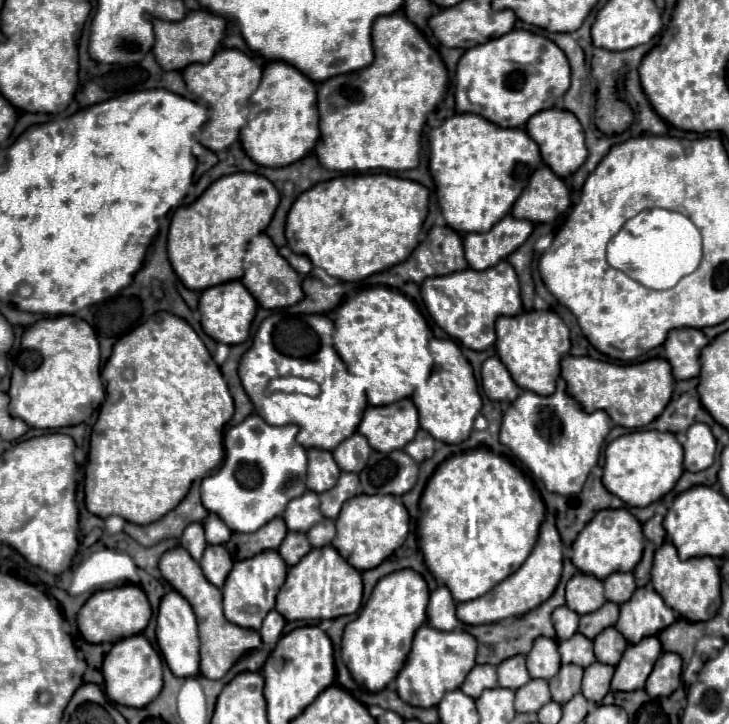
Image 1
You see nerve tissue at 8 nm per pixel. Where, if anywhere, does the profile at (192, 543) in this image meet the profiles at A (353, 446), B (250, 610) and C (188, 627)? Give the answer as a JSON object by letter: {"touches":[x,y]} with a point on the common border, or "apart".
{"A":"apart","B":"apart","C":"apart"}

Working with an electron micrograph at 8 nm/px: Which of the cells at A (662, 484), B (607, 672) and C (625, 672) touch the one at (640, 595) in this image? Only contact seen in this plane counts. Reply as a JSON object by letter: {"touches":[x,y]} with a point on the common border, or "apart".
{"A":"apart","B":"apart","C":{"touches":[643,638]}}

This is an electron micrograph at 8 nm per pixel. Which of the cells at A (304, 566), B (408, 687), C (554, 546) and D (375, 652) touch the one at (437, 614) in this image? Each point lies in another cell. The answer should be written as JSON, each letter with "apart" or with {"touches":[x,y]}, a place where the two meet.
{"A":"apart","B":{"touches":[439,629]},"C":{"touches":[456,615]},"D":{"touches":[426,608]}}

